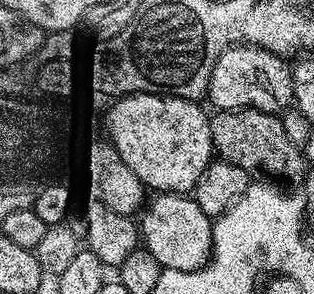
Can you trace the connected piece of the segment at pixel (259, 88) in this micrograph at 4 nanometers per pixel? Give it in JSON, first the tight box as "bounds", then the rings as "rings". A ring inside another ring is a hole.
{"bounds":[206,47,293,115],"rings":[[[227,47],[210,73],[206,99],[213,103],[216,111],[243,111],[245,107],[252,107],[271,115],[283,113],[293,106],[292,68],[281,56],[261,47]]]}

